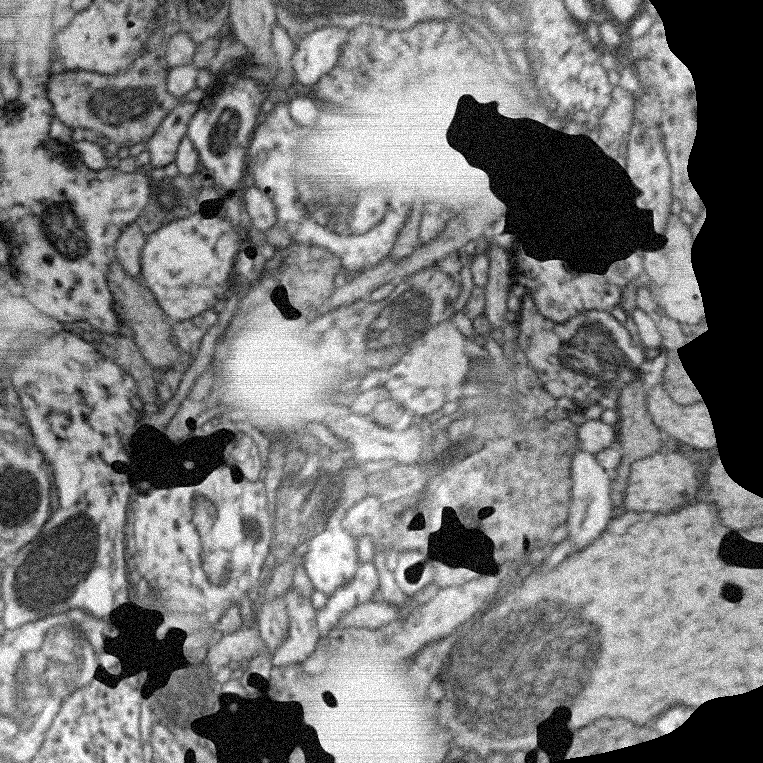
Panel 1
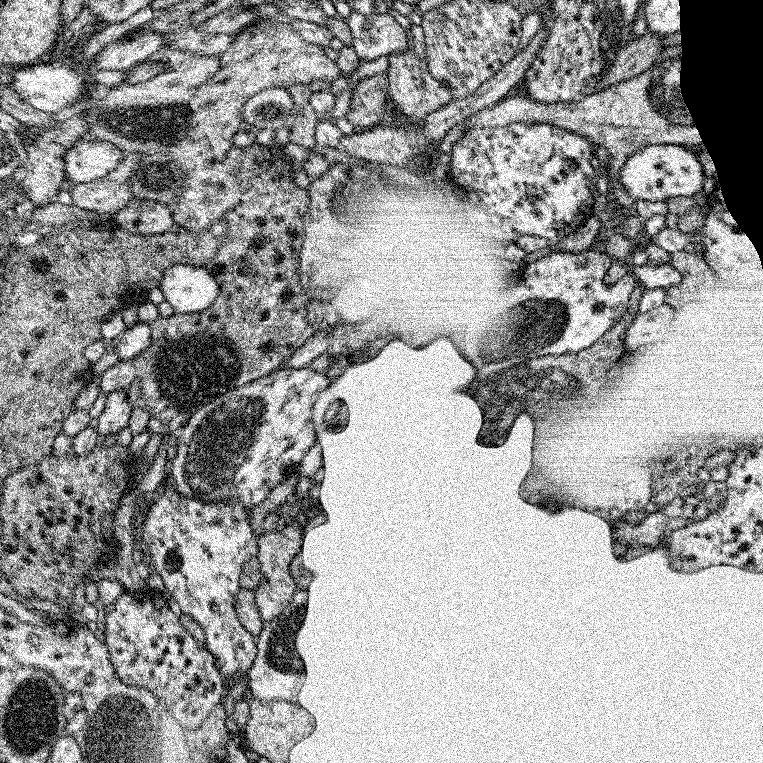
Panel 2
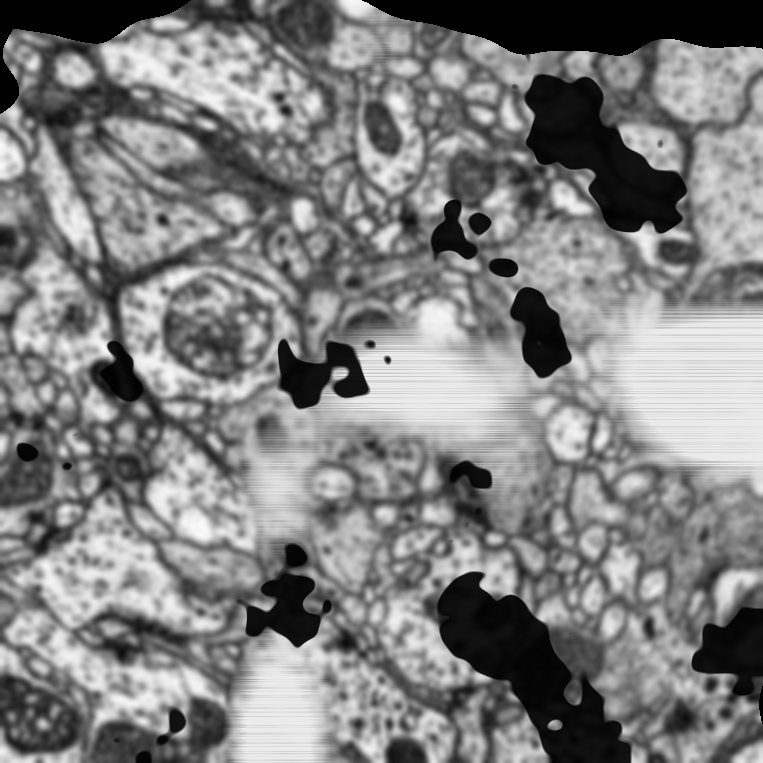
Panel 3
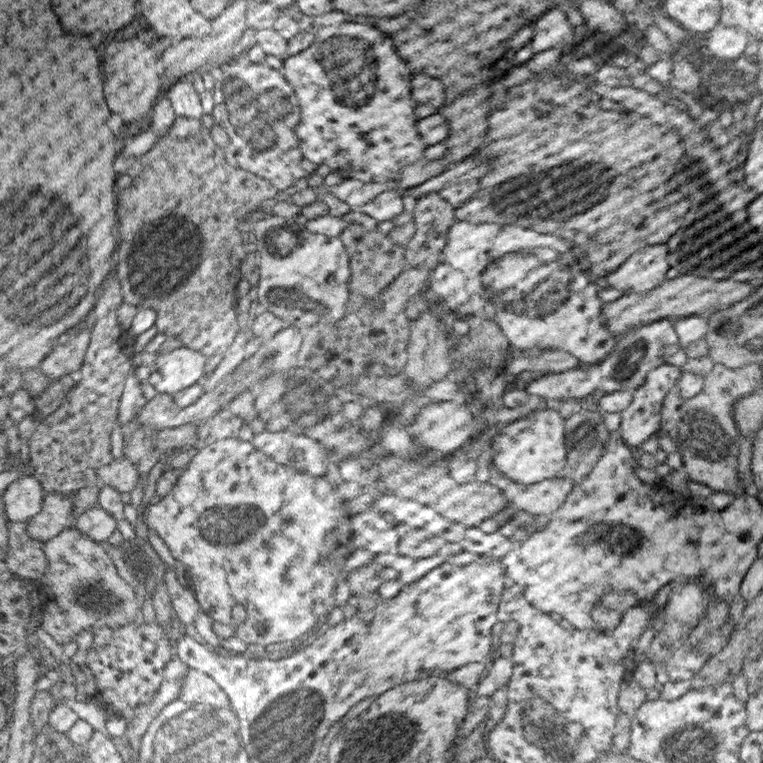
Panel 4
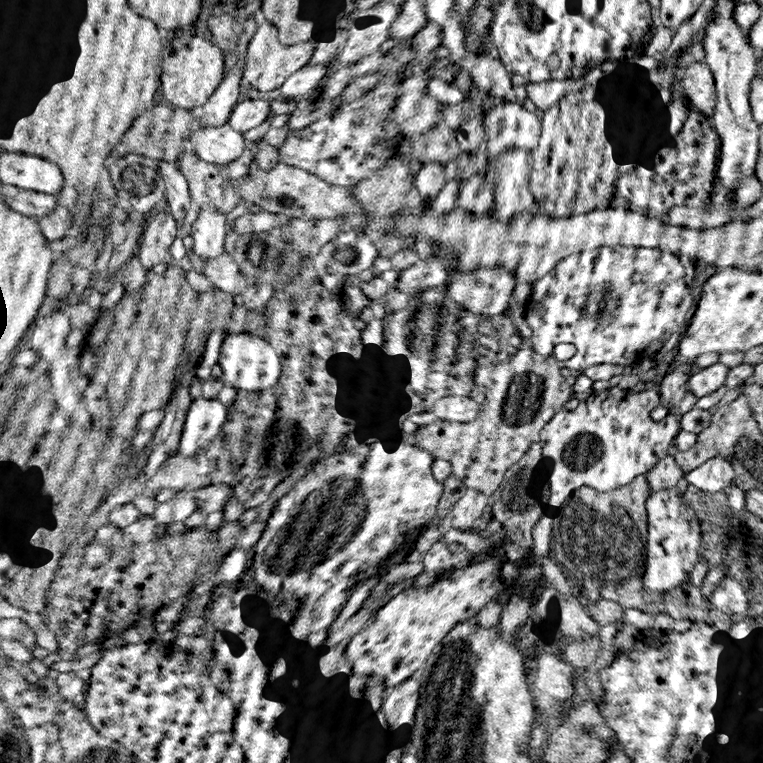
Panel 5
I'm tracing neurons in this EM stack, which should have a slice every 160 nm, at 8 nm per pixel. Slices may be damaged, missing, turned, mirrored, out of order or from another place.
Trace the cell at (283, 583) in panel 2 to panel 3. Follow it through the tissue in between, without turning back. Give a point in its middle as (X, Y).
(471, 745)

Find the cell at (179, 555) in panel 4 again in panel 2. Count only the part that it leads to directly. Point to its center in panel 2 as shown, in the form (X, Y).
(246, 441)

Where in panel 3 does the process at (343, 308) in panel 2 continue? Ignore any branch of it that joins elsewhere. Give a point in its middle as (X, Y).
(328, 482)

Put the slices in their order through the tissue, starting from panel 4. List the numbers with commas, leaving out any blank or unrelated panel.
4, 1, 3, 5, 2

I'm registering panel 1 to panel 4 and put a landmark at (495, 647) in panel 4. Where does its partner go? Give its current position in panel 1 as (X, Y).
(21, 363)

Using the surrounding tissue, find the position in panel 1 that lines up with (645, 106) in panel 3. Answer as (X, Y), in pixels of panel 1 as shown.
(712, 452)

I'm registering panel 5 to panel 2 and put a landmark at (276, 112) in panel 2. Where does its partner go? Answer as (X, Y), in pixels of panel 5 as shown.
(364, 259)

